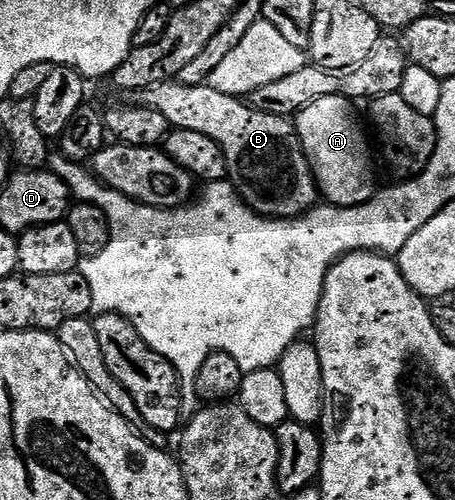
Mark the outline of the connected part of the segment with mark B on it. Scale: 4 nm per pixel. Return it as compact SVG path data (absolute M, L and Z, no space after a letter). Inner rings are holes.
M177 80L162 82L159 86L141 91L140 102L141 105L156 108L156 112L168 116L173 129L201 132L202 135L209 136L211 140L216 140L216 144L220 144L226 157L228 180L238 189L243 202L263 218L298 218L319 205L318 182L310 167L310 158L300 144L300 136L294 129L294 123L290 118L260 112L252 108L249 101L232 94L216 92L216 88L208 84L185 86Z

